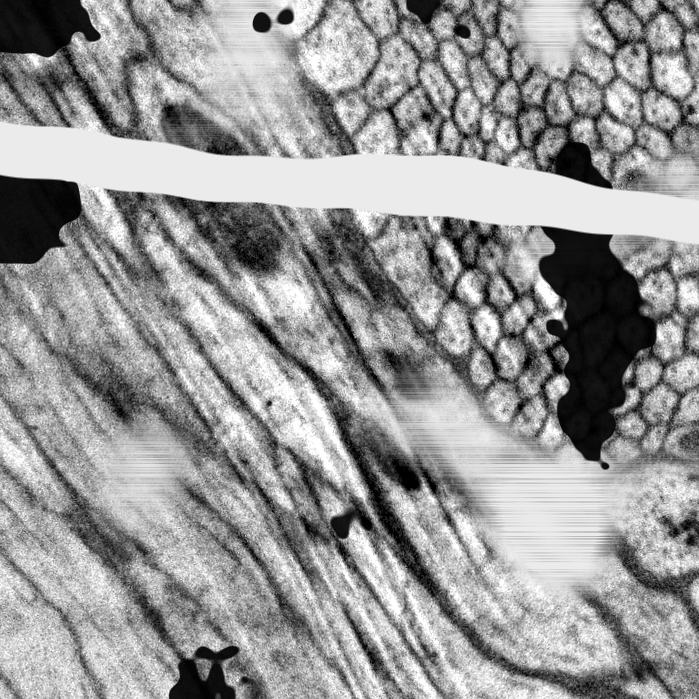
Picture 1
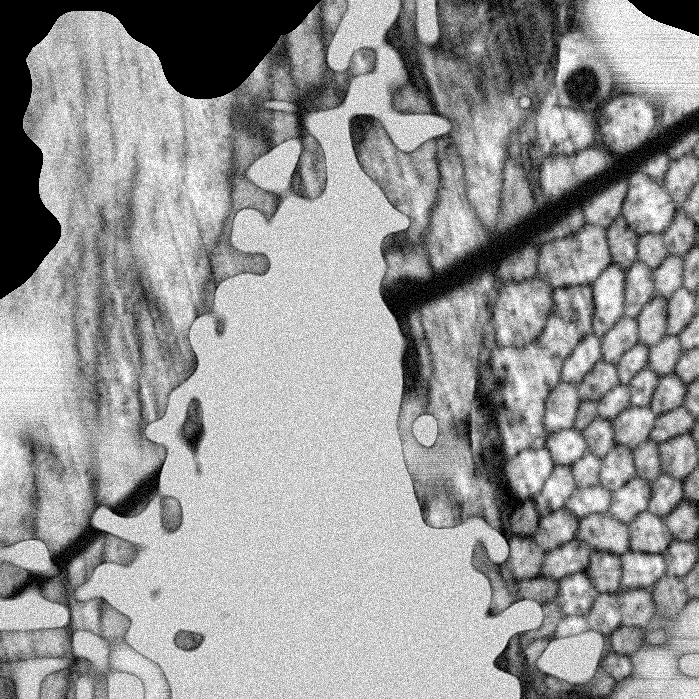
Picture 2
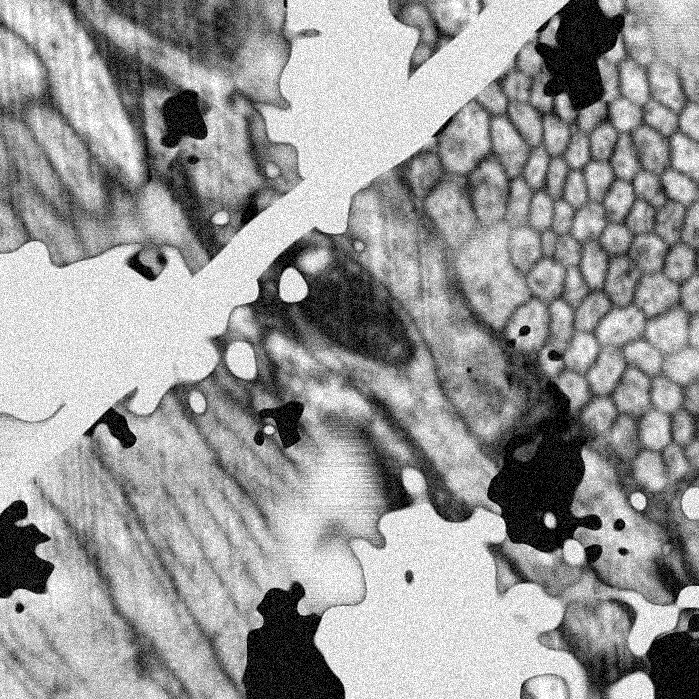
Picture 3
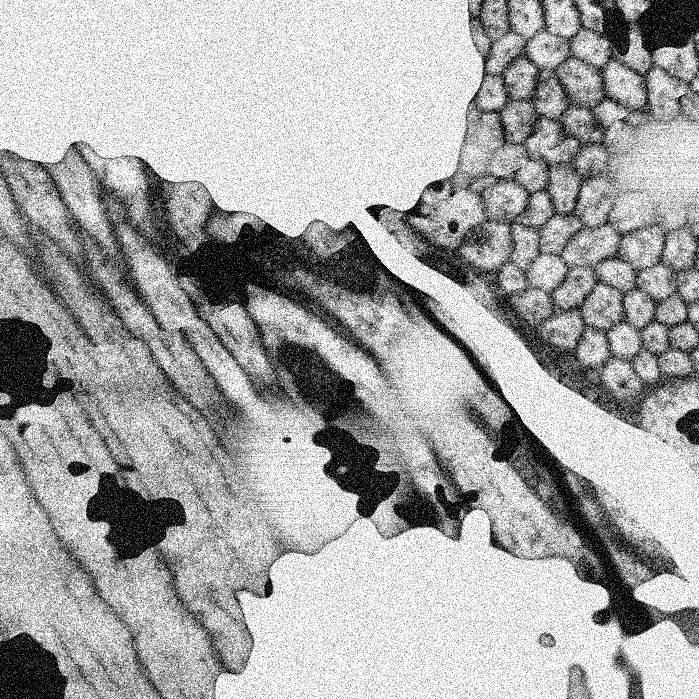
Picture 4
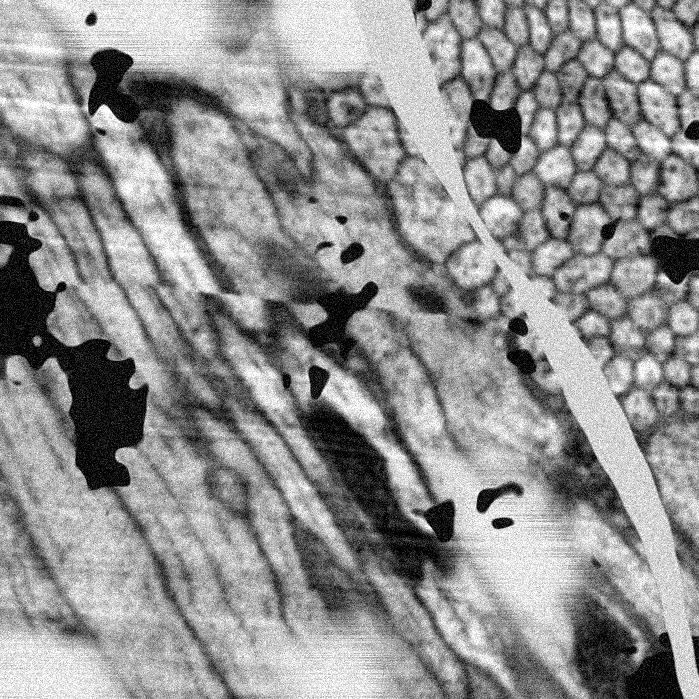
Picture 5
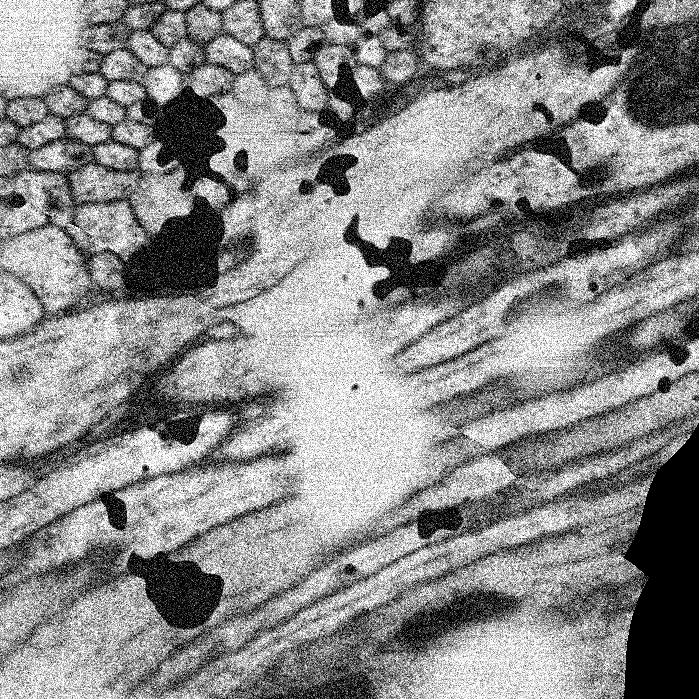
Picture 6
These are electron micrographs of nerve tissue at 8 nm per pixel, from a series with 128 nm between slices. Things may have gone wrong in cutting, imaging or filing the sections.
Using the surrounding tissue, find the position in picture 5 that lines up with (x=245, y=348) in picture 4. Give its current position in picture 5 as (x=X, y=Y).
(x=248, y=363)

